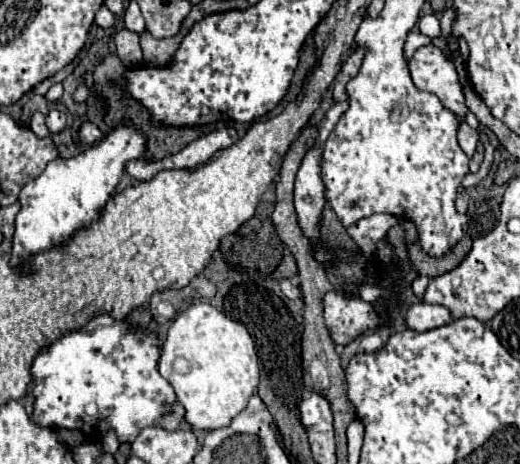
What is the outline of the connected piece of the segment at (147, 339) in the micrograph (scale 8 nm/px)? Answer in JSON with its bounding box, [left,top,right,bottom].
[32,314,176,442]

